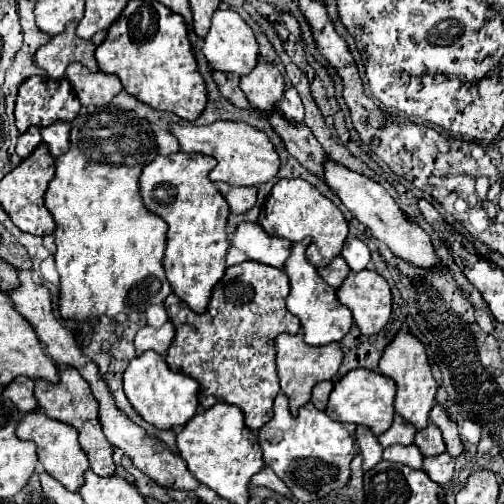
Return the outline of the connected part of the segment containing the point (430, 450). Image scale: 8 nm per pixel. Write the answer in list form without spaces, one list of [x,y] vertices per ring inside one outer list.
[[[429,424],[423,432],[417,432],[415,446],[423,452],[423,456],[437,456],[445,452],[445,442],[441,430],[435,424]]]

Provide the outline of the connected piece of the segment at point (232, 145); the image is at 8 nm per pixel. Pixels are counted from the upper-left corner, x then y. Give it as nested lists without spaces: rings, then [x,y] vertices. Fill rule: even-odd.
[[[219,120],[209,126],[173,124],[171,134],[179,140],[181,152],[205,154],[205,156],[213,156],[217,160],[217,166],[209,174],[209,180],[217,182],[217,188],[221,190],[223,198],[229,202],[231,214],[249,212],[257,202],[257,188],[255,186],[269,182],[279,172],[279,166],[281,166],[279,154],[275,152],[275,146],[271,144],[269,136],[249,124],[243,124],[243,122]],[[223,182],[227,182],[227,184],[223,184]],[[235,186],[247,186],[247,188],[235,188]]]

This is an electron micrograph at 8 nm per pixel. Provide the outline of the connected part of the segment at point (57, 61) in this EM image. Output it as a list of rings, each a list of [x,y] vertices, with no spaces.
[[[69,22],[61,36],[51,38],[49,44],[39,48],[35,54],[35,64],[39,68],[43,68],[53,80],[63,78],[65,70],[71,62],[81,62],[91,72],[99,72],[99,66],[95,60],[95,50],[105,40],[107,30],[97,32],[91,40],[81,40],[75,34],[75,28],[77,28],[77,22]]]

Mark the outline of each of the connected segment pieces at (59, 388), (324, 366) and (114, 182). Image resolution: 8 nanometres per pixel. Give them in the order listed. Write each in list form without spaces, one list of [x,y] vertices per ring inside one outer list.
[[[67,368],[59,372],[59,382],[51,384],[45,380],[35,380],[35,396],[41,404],[41,412],[45,412],[53,420],[61,420],[65,424],[71,424],[79,432],[79,444],[87,452],[91,470],[97,476],[115,476],[115,462],[113,462],[113,446],[105,440],[101,424],[99,424],[99,404],[93,398],[89,384],[81,378],[81,374],[75,368]]]
[[[279,334],[275,340],[277,348],[277,376],[281,384],[281,392],[289,398],[289,410],[295,416],[301,406],[305,406],[311,400],[311,390],[321,380],[331,380],[341,364],[341,348],[339,344],[329,346],[309,346],[303,342],[303,334]]]
[[[107,104],[101,108],[93,108],[93,110],[81,110],[79,116],[71,122],[71,136],[69,136],[69,152],[65,152],[63,156],[59,156],[55,160],[55,176],[49,182],[49,188],[45,192],[45,206],[47,210],[53,214],[55,218],[55,244],[57,244],[57,252],[55,252],[55,262],[57,262],[57,272],[61,276],[61,284],[59,284],[59,312],[63,318],[67,320],[79,320],[79,322],[87,322],[87,320],[95,320],[101,316],[109,316],[109,318],[117,318],[117,314],[139,314],[145,312],[149,306],[153,304],[163,304],[163,300],[171,294],[171,286],[165,278],[165,270],[163,270],[163,252],[165,252],[165,234],[167,234],[167,224],[165,220],[161,220],[159,216],[155,216],[153,212],[149,212],[141,200],[139,194],[139,176],[141,170],[157,156],[157,144],[155,144],[155,134],[151,130],[151,124],[147,118],[137,116],[137,112],[133,110],[125,110],[119,108],[115,104]]]

